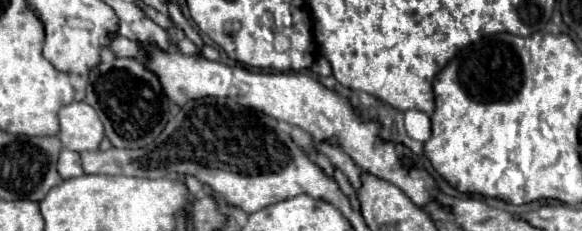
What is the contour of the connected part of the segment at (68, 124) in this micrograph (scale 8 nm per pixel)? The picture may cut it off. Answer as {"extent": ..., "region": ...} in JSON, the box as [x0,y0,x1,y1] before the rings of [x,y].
{"extent":[59,102,103,152],"region":[[[71,102],[59,110],[59,140],[75,152],[97,150],[103,140],[103,124],[87,102]]]}

